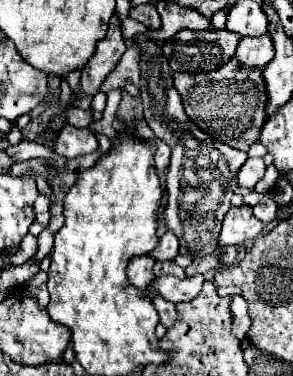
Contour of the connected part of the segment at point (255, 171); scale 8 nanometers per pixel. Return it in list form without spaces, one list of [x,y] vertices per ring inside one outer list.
[[[248,158],[248,162],[244,162],[244,166],[240,168],[240,172],[236,176],[238,178],[238,184],[252,190],[256,186],[256,182],[262,180],[264,170],[266,170],[264,158]]]

